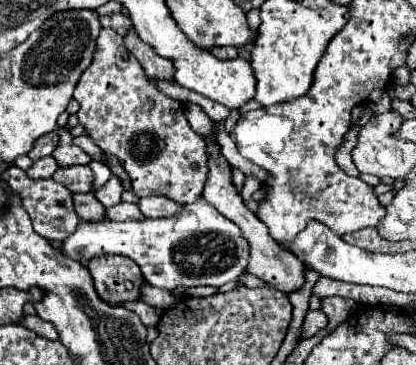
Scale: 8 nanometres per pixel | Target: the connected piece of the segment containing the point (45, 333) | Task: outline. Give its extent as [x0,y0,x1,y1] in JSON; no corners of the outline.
[20,316,58,340]

